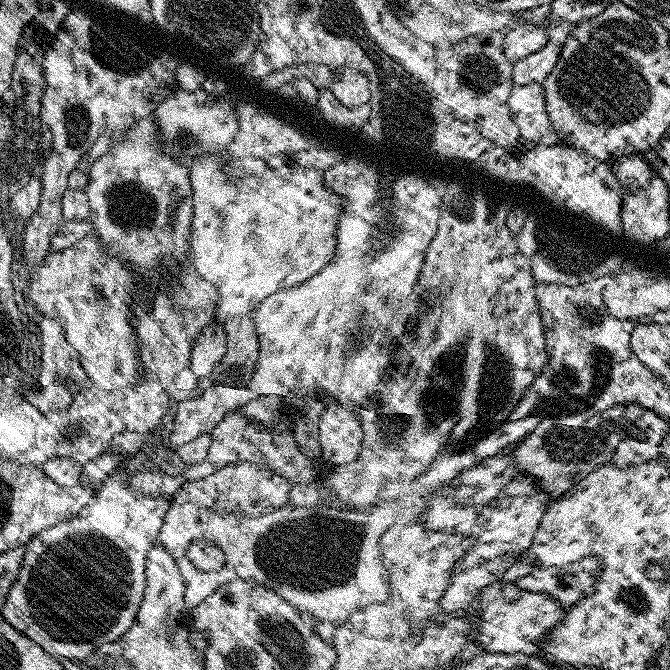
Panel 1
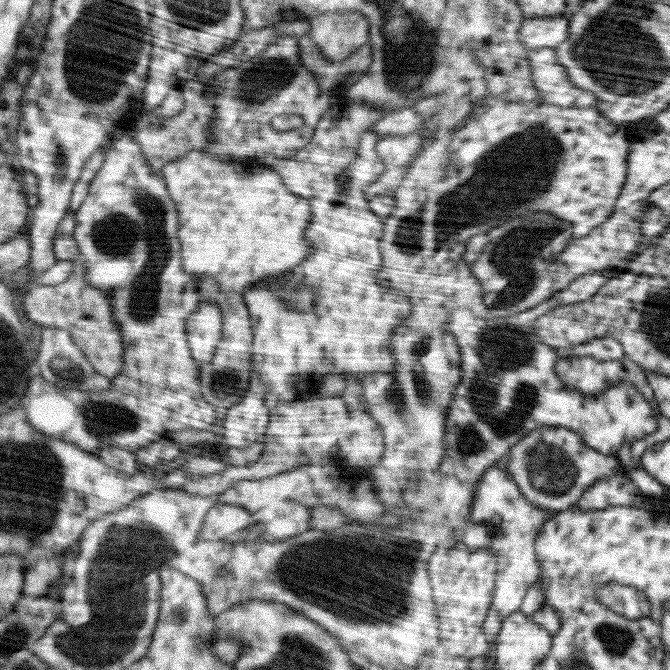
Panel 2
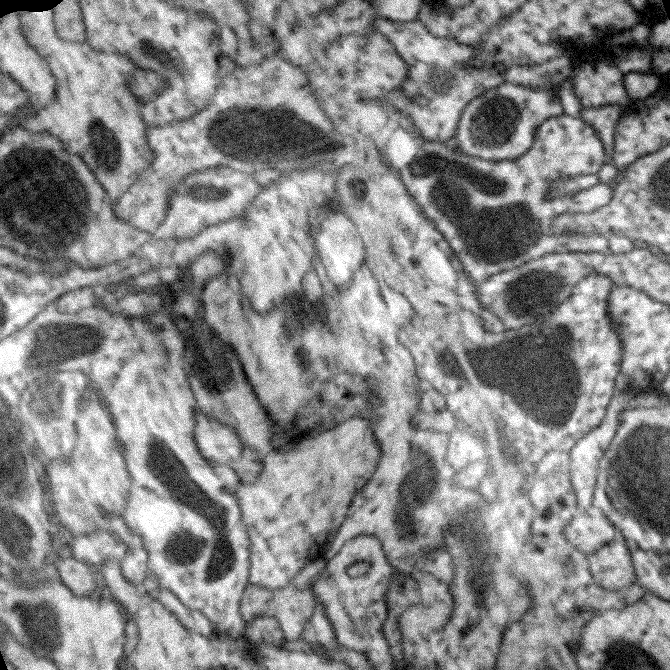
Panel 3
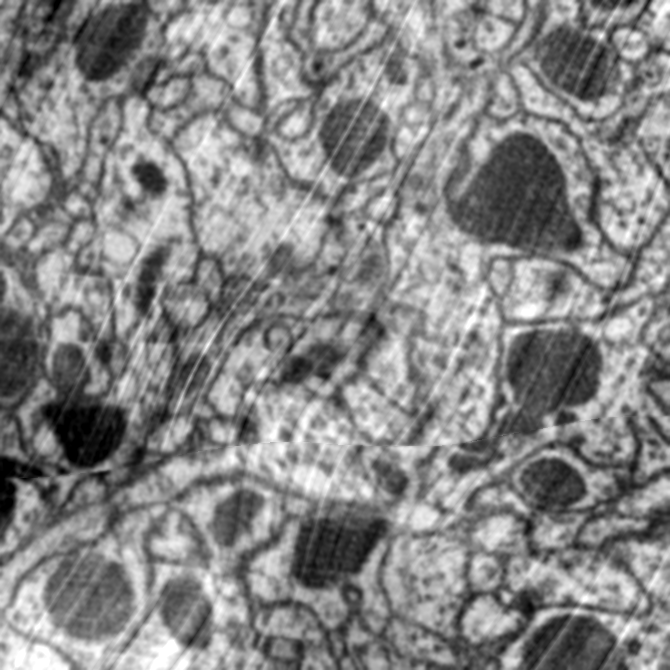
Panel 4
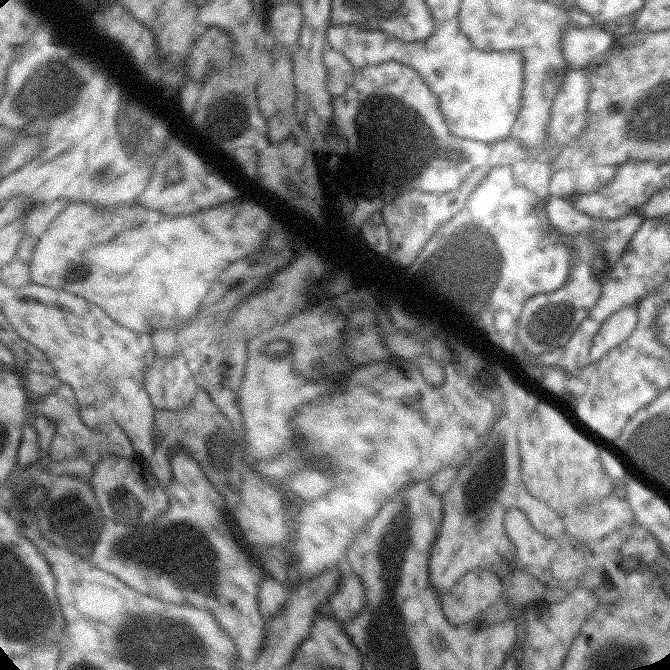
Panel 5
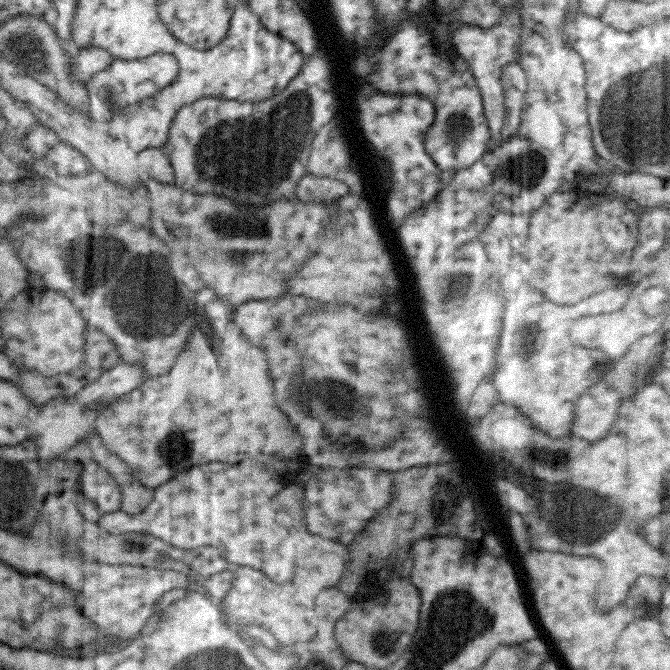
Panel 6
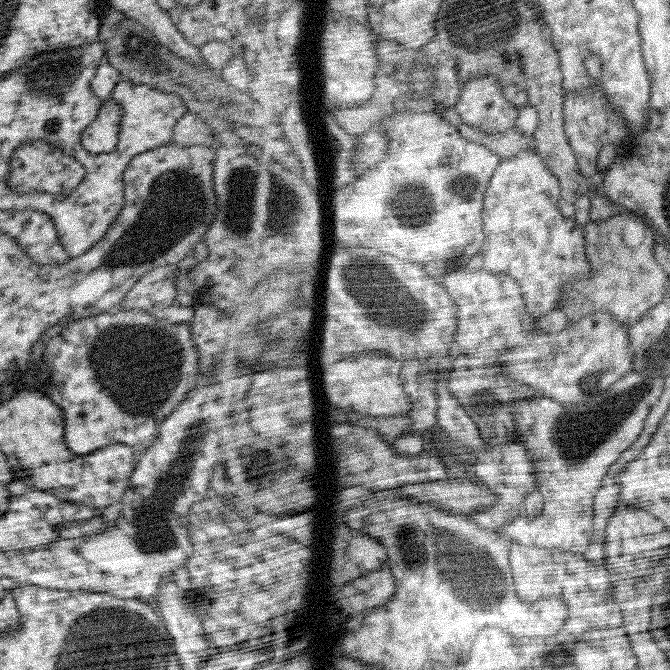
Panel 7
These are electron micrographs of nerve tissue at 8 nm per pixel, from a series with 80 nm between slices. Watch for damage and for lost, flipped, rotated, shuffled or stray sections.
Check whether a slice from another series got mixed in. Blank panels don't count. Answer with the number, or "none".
none

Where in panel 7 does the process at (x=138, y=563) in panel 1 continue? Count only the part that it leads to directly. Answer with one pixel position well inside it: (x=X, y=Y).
(x=587, y=590)

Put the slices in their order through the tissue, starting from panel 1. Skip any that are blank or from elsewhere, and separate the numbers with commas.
1, 2, 3, 4, 5, 6, 7

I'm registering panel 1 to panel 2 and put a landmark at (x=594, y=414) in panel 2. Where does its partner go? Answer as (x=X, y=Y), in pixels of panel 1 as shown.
(x=667, y=383)

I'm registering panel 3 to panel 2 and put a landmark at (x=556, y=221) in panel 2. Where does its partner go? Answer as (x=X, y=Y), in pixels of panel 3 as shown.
(x=563, y=309)

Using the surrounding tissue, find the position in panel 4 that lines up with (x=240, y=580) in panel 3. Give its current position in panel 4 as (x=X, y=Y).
(x=165, y=153)

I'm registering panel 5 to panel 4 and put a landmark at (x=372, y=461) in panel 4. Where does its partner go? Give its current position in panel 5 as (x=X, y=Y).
(x=473, y=375)

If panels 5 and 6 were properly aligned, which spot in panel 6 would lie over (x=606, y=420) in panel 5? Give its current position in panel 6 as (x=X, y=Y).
(x=575, y=140)

